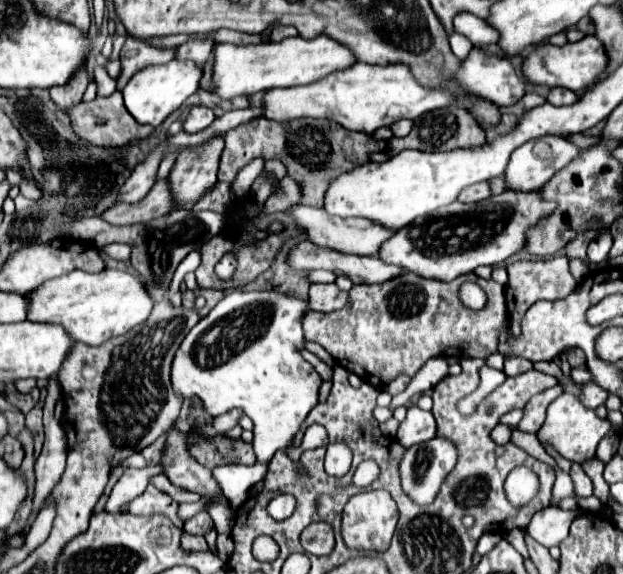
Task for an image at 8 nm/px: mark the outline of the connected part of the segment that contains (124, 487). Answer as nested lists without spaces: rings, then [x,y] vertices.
[[[126,468],[124,474],[120,476],[120,480],[116,482],[116,486],[112,488],[112,494],[106,502],[106,510],[120,512],[122,502],[128,504],[144,492],[150,476],[152,476],[152,468],[140,468],[140,470],[138,468]]]

